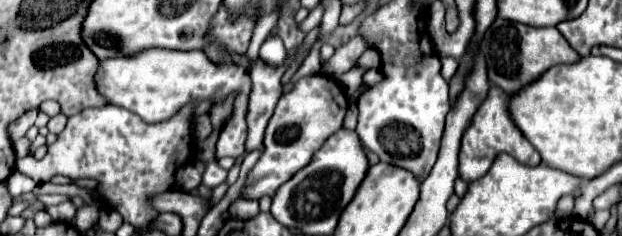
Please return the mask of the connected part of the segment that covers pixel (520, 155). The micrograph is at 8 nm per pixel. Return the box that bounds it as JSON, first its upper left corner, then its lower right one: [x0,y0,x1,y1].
[458,85,542,183]

